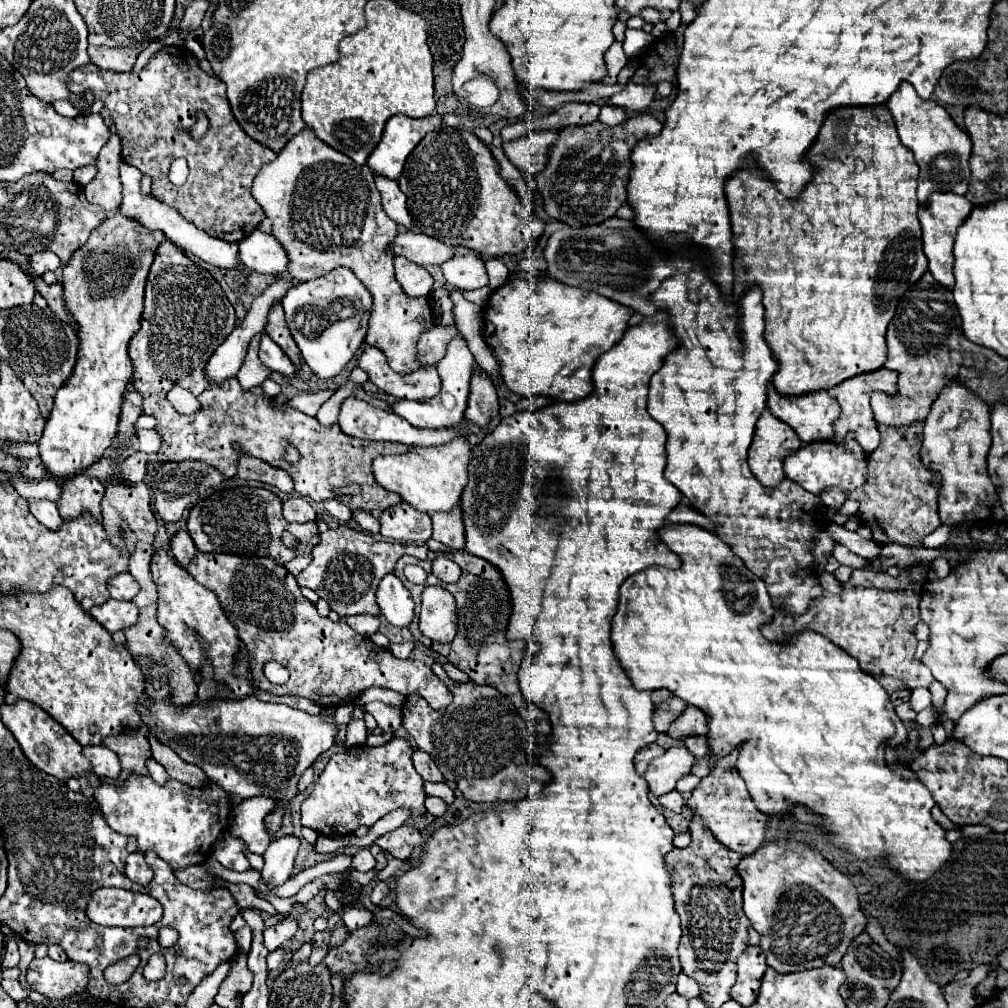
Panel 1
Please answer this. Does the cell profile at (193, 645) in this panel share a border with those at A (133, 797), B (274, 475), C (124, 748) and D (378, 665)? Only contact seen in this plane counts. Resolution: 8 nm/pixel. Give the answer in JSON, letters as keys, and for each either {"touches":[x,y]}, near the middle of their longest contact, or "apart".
{"A":"apart","B":"apart","C":"apart","D":{"touches":[218,601]}}

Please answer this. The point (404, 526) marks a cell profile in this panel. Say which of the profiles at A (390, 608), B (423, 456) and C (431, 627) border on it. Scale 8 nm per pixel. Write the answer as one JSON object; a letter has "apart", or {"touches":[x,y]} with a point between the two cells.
{"A":"apart","B":{"touches":[416,508]},"C":"apart"}

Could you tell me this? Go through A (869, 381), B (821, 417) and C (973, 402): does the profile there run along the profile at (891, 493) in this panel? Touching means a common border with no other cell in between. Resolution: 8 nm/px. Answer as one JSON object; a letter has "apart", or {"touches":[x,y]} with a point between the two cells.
{"A":{"touches":[878,444]},"B":"apart","C":{"touches":[931,470]}}

